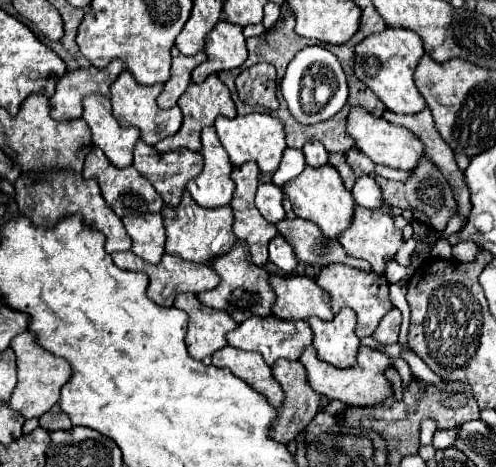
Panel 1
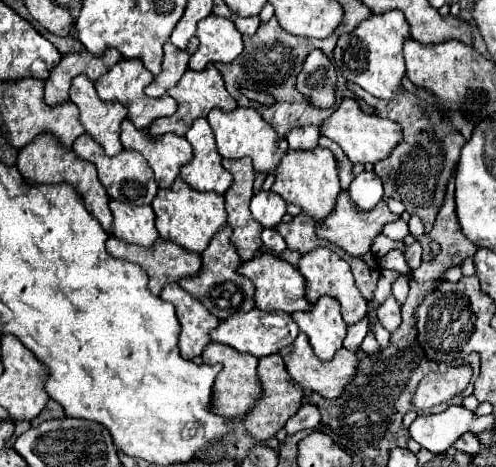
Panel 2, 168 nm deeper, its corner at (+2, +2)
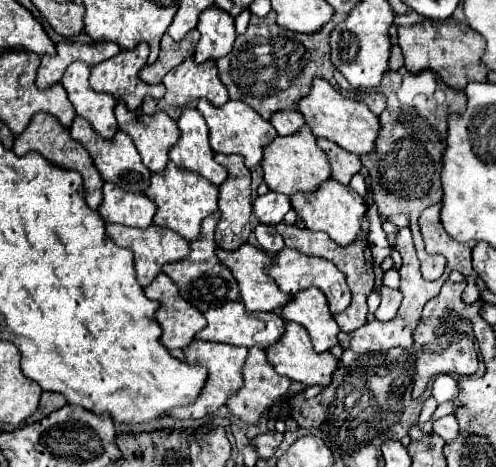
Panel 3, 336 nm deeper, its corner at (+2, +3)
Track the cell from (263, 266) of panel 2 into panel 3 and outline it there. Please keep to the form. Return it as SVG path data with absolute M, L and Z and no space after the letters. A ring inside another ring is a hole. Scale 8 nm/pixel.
M245 244L233 252L217 248L217 256L219 260L233 272L237 284L239 284L239 294L241 294L241 302L249 312L271 312L279 306L283 306L283 302L289 302L287 294L281 294L281 290L277 288L277 284L265 274L265 268L273 262L273 258L269 254L265 254L263 250Z

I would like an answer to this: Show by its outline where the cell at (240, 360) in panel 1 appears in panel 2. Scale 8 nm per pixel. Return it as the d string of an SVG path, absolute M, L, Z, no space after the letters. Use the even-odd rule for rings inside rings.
M209 343L201 357L205 363L223 363L223 371L217 375L215 387L213 387L215 403L217 403L215 413L225 417L243 417L245 413L249 413L249 409L253 409L253 403L257 403L263 393L261 383L257 379L259 359L249 353L239 353L237 349L223 343Z

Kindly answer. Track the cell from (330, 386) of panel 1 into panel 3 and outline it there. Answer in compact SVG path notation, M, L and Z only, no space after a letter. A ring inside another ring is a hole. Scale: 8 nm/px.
M285 322L283 336L273 346L265 348L265 354L267 354L267 360L275 368L277 374L287 376L295 382L301 382L305 386L315 386L315 384L327 386L331 382L335 368L337 368L337 358L331 352L317 354L311 346L311 338L309 338L307 330L301 328L299 324L293 324L293 322Z

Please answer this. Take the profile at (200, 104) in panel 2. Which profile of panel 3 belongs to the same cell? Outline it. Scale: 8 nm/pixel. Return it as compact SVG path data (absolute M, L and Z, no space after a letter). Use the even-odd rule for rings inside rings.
M187 58L187 60L181 62L177 68L173 68L171 72L165 74L163 84L167 86L167 92L165 92L163 98L155 100L155 98L151 98L151 96L145 96L143 106L141 106L141 110L143 110L145 114L153 114L155 110L163 110L163 112L167 112L173 120L177 120L179 114L181 114L181 110L183 110L183 106L185 106L185 102L187 102L187 108L195 108L197 102L199 102L199 98L207 98L213 106L223 106L223 104L229 100L225 86L221 86L221 80L217 78L215 60L205 60L203 64L195 64L193 58Z

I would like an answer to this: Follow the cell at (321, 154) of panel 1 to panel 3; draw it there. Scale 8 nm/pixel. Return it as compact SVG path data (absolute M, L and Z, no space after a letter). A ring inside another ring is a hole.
M277 110L269 122L273 124L273 128L277 130L279 136L293 134L305 124L305 120L301 118L301 114L297 110Z

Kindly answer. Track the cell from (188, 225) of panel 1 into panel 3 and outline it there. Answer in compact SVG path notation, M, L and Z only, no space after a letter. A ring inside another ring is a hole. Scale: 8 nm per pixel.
M169 162L163 172L151 174L151 182L145 190L145 196L157 204L153 222L175 230L179 236L183 236L189 242L197 238L205 214L211 214L217 210L217 194L219 194L217 186L213 186L209 180L199 176L197 172L183 170L173 162Z

